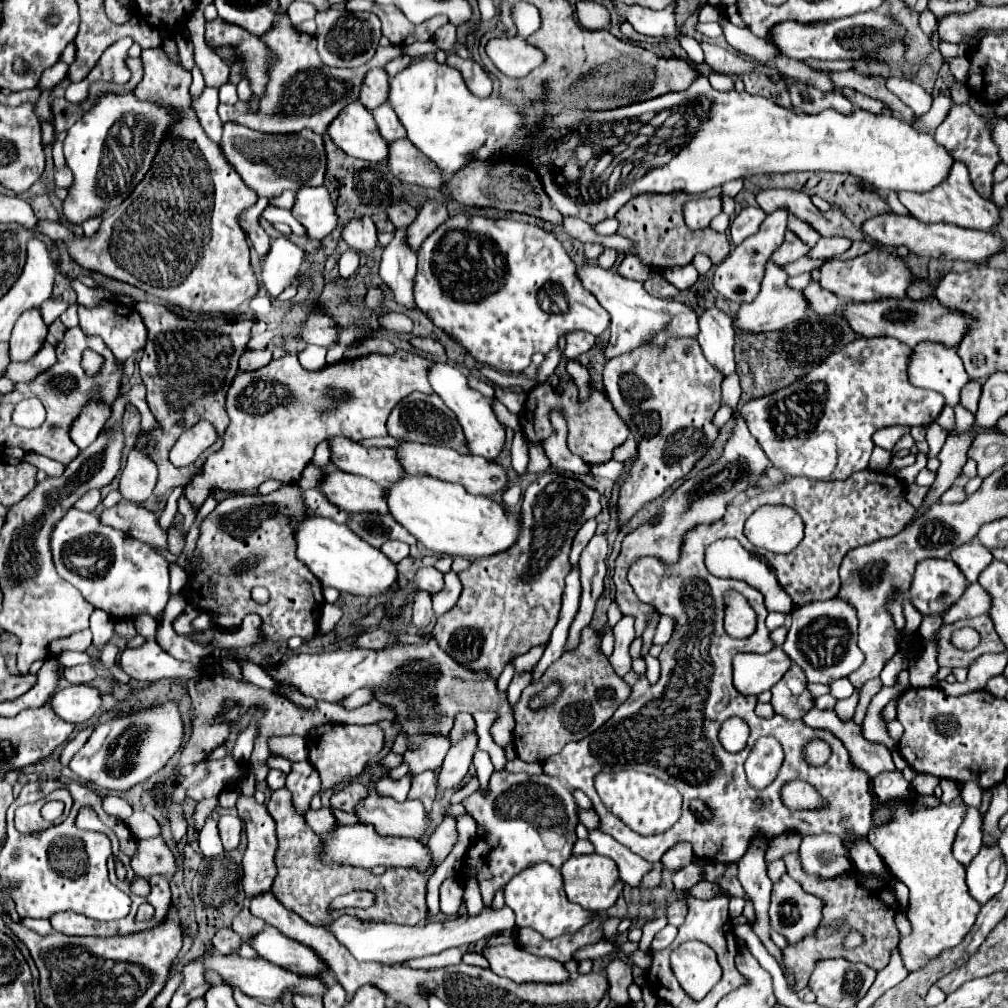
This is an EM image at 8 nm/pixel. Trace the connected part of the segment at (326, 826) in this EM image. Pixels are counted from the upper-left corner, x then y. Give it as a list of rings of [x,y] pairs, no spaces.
[[[329,807],[309,809],[309,813],[305,813],[305,821],[307,821],[307,825],[309,825],[317,835],[325,835],[325,833],[337,823]]]

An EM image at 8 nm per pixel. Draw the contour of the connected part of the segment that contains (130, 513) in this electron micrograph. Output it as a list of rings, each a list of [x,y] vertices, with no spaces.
[[[117,503],[111,509],[105,509],[101,513],[101,523],[111,525],[115,529],[125,531],[131,537],[137,537],[139,541],[157,547],[157,549],[169,549],[167,543],[167,531],[161,529],[157,523],[157,517],[143,507],[137,507],[133,503]]]

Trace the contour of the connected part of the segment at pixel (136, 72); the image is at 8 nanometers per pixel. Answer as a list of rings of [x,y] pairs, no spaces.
[[[128,57],[127,67],[131,69],[131,79],[129,79],[129,83],[125,85],[125,91],[129,91],[129,89],[135,89],[135,87],[137,87],[137,83],[141,81],[141,77],[143,77],[143,63],[141,63],[140,57]]]

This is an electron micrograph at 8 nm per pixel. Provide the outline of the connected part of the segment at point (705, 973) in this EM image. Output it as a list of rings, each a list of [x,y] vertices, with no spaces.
[[[687,941],[671,953],[671,967],[693,999],[703,999],[721,979],[721,967],[717,955],[703,941]]]

